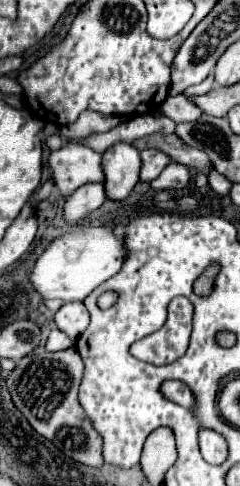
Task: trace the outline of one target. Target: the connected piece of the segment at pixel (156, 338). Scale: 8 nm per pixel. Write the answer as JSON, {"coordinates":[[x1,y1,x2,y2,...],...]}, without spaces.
{"coordinates":[[175,297,171,301,171,317,167,317,165,325,159,331,135,341,131,345,131,355,153,365,173,363,187,351,191,335,191,315,191,301,187,297]]}

